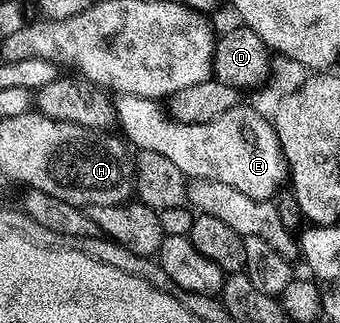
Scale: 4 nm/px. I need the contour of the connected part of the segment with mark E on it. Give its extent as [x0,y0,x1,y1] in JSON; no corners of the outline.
[114,93,289,201]

